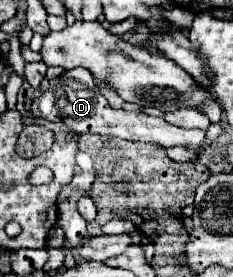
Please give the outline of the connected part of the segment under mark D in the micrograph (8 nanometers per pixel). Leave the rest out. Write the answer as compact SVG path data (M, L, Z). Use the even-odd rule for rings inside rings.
M73 68L63 72L61 76L51 80L51 86L33 100L31 112L37 118L51 120L51 122L63 122L69 130L75 134L103 134L103 136L117 136L123 140L141 140L141 142L155 142L161 144L163 148L173 148L173 146L193 146L199 150L205 142L203 130L187 130L169 124L163 118L147 116L143 112L125 112L125 110L113 110L103 94L97 88L97 80L93 78L91 72L85 68Z

